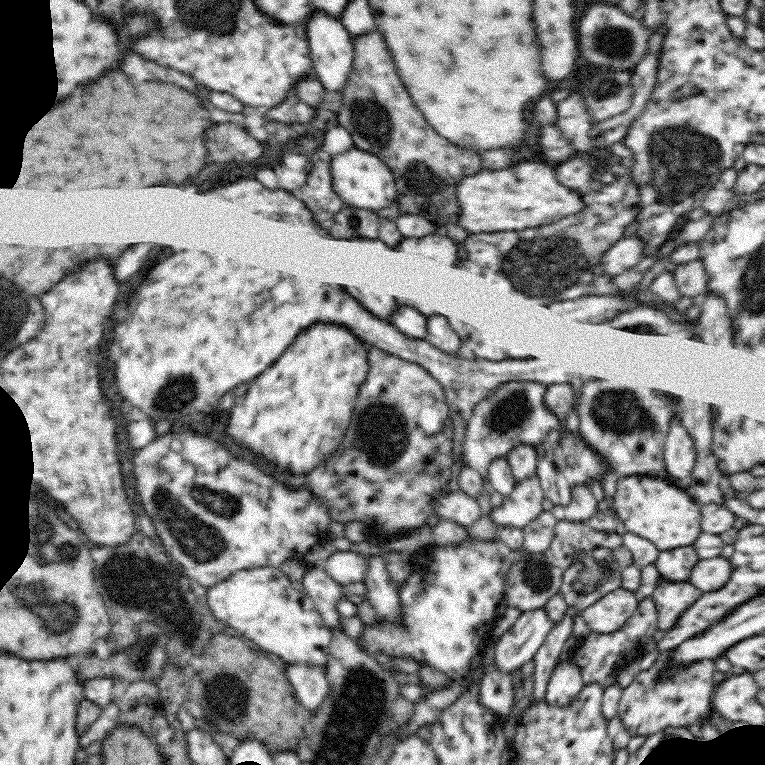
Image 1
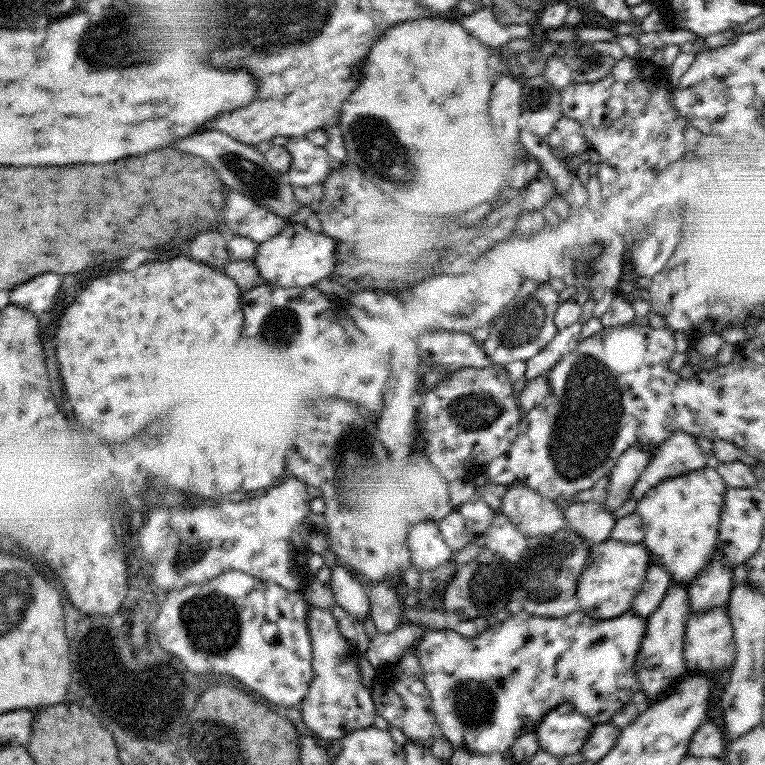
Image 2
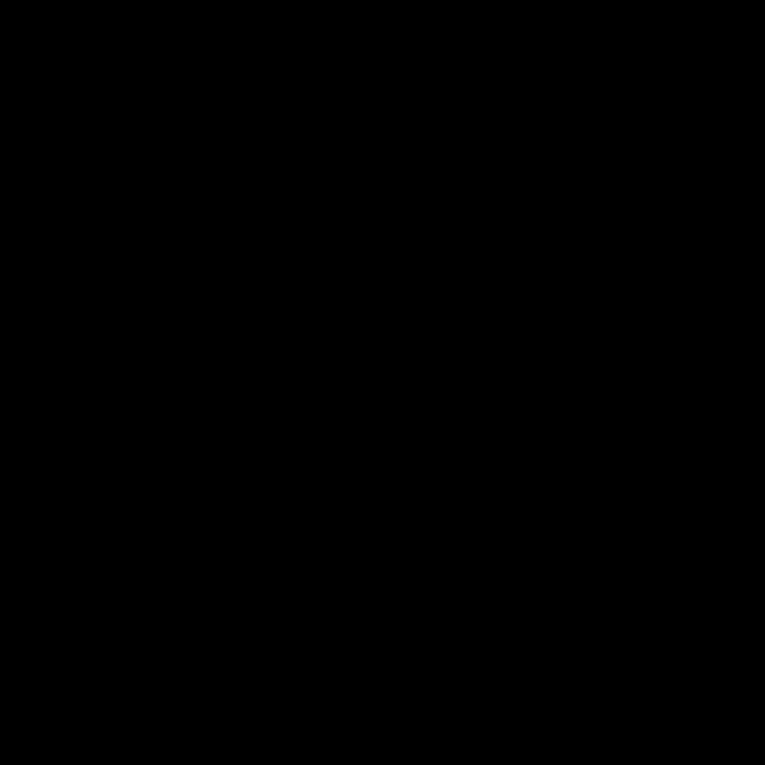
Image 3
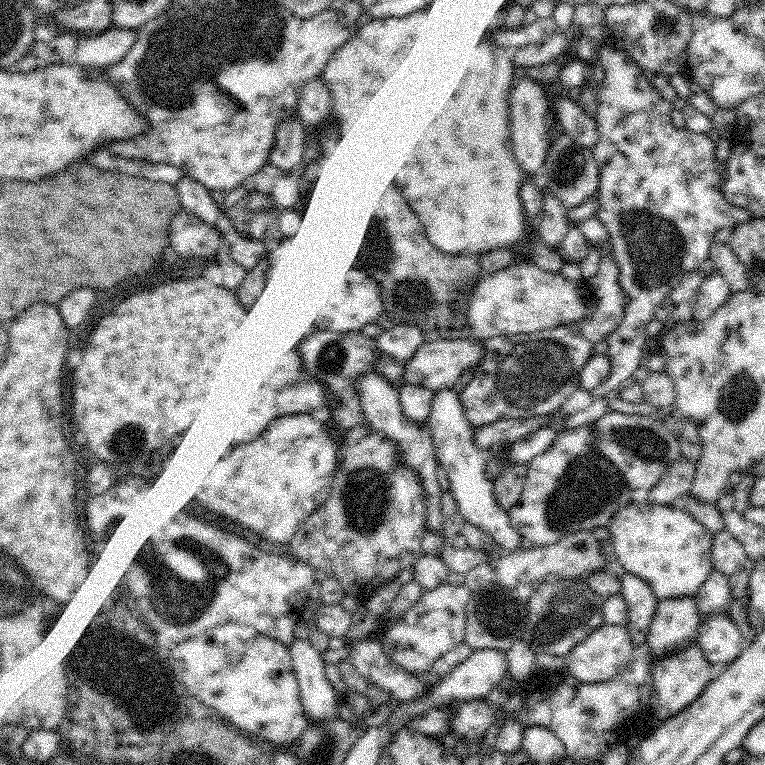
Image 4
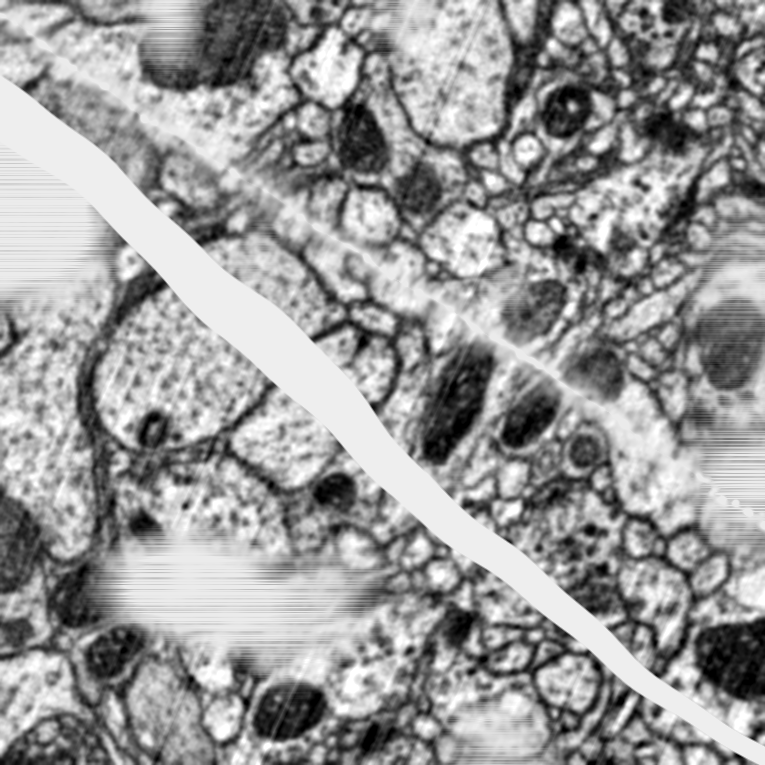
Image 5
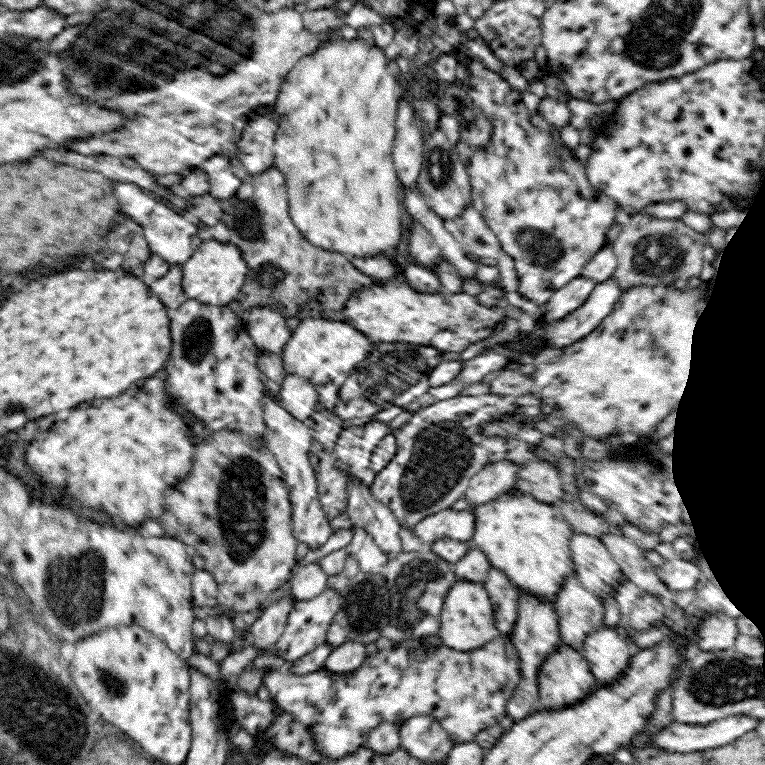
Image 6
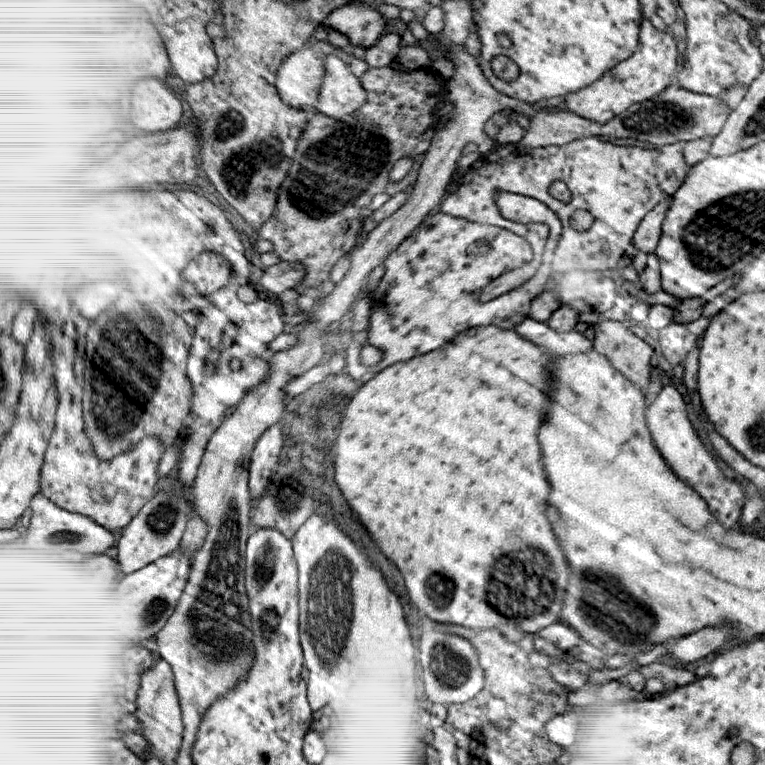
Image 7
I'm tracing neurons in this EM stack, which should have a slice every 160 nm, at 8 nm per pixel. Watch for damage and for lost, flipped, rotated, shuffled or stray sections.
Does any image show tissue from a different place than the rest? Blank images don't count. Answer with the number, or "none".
7

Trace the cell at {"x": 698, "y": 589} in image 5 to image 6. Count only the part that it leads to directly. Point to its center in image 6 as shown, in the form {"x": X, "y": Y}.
{"x": 608, "y": 652}

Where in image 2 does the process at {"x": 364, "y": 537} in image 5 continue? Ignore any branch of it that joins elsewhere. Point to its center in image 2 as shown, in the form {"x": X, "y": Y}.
{"x": 428, "y": 548}

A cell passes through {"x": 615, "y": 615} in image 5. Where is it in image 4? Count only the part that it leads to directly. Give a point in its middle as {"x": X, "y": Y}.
{"x": 561, "y": 613}

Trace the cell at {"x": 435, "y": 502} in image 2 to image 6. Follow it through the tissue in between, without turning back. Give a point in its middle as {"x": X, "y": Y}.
{"x": 289, "y": 441}

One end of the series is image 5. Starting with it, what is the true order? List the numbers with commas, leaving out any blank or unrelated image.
5, 1, 4, 6, 2

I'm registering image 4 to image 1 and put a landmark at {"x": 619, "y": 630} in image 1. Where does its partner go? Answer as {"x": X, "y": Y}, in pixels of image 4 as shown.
{"x": 609, "y": 685}

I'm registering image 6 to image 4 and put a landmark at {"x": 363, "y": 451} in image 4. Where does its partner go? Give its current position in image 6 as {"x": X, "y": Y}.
{"x": 240, "y": 429}

